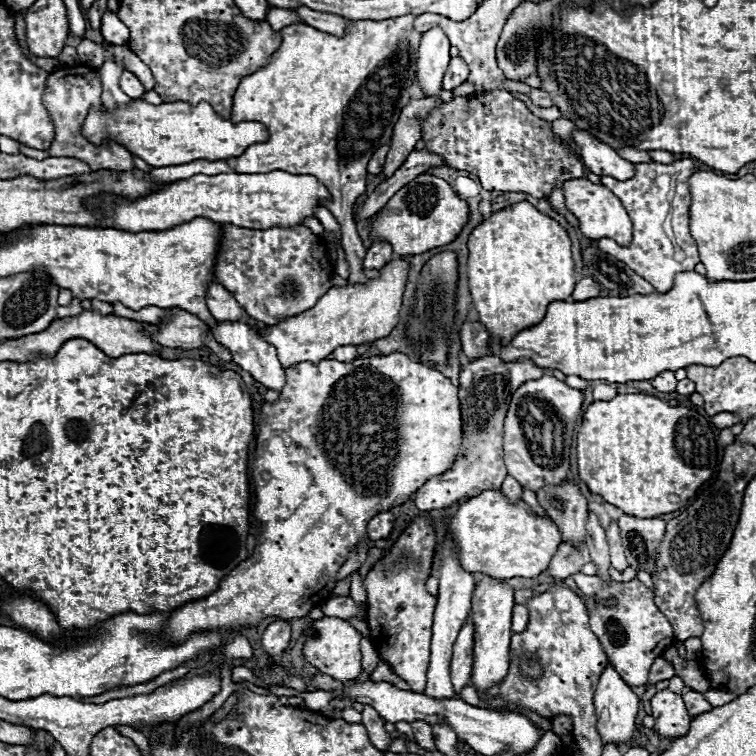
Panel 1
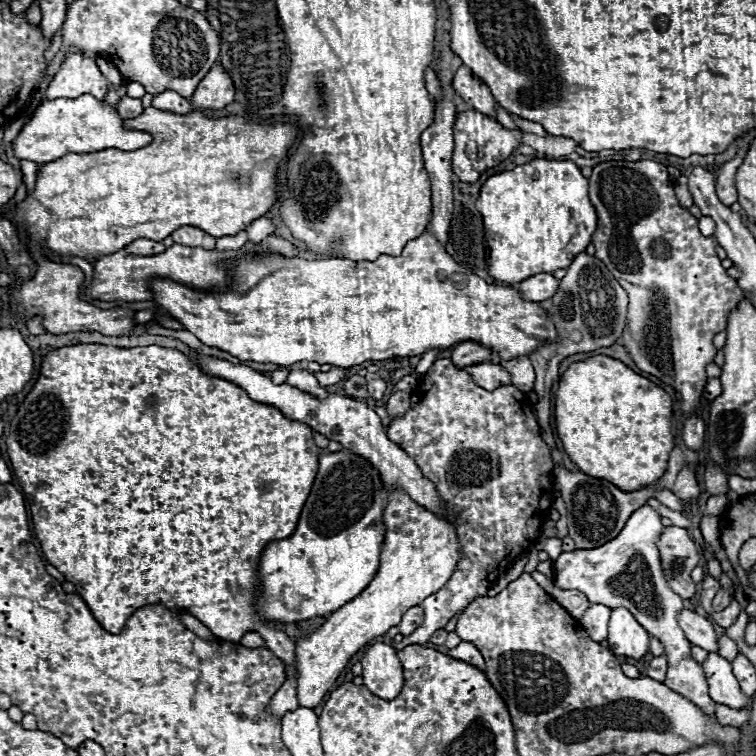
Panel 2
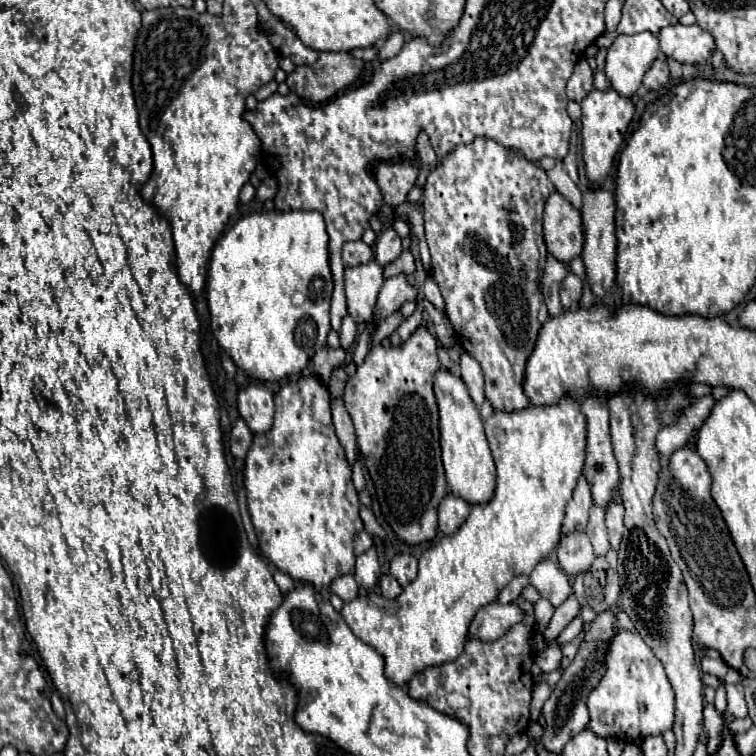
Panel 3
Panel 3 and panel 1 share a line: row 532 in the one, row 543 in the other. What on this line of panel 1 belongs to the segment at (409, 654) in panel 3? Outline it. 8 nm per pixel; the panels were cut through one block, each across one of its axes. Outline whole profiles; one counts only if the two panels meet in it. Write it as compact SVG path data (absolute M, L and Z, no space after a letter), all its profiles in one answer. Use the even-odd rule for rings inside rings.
M484 490L480 496L466 500L452 518L444 518L444 526L448 538L456 544L464 570L500 580L542 574L562 544L560 530L548 516L536 516L522 500L512 506L508 498L496 490Z

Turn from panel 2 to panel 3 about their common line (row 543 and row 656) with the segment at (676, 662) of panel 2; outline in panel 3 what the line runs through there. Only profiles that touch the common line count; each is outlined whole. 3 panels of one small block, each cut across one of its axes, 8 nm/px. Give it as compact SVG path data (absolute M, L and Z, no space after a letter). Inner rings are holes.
M620 630L606 656L606 674L592 696L588 696L590 724L598 736L638 742L646 736L664 734L674 724L674 692L664 666L638 634Z

